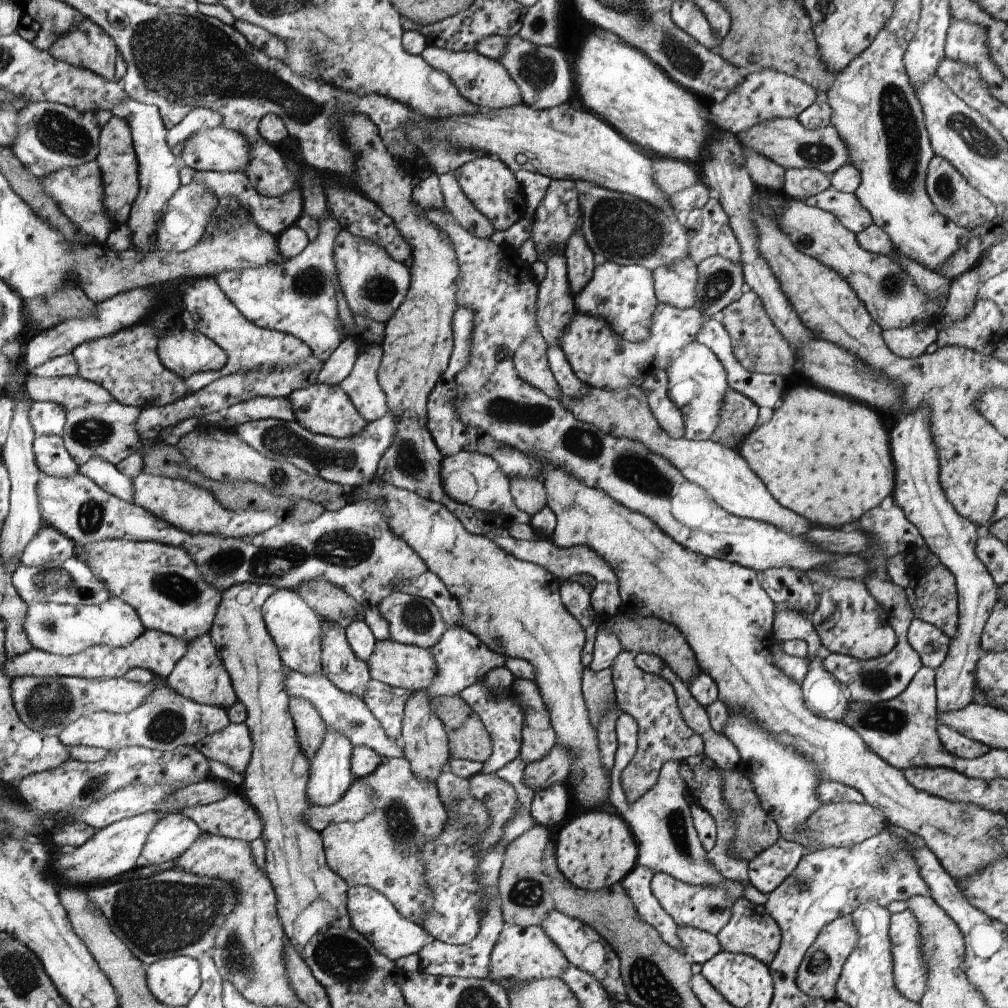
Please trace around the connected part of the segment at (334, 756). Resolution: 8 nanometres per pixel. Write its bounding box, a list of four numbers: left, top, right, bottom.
[307,731,354,807]

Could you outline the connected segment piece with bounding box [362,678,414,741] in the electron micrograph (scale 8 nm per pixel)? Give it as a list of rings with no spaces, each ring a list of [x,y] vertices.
[[[370,679],[363,694],[363,701],[376,717],[389,739],[401,740],[403,714],[407,700],[412,698],[413,691],[392,687],[383,682]]]

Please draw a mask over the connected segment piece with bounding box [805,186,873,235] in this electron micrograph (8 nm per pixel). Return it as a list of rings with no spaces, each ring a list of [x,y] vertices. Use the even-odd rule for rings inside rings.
[[[834,187],[805,200],[811,207],[818,207],[832,213],[848,230],[855,235],[873,223],[870,212],[860,204],[854,193],[838,192]]]

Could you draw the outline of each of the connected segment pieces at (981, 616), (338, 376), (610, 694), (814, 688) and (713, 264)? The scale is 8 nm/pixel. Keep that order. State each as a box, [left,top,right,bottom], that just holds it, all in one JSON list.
[[890,407,1000,712],[318,338,358,385],[583,667,615,728],[801,657,851,721],[694,256,744,318]]

